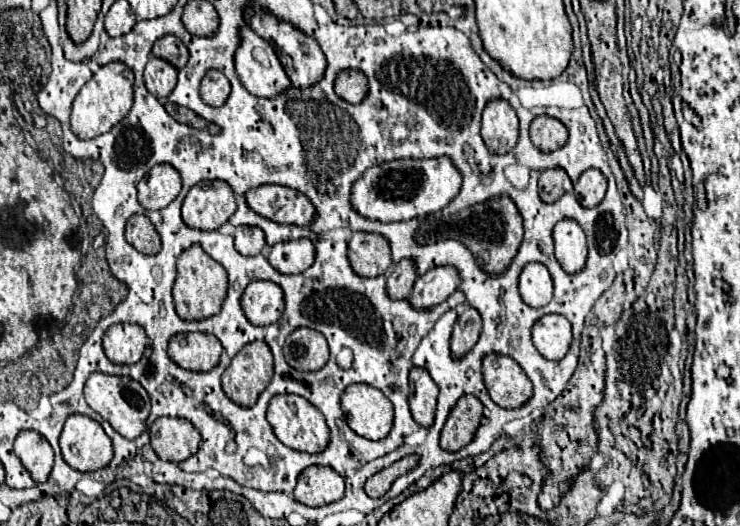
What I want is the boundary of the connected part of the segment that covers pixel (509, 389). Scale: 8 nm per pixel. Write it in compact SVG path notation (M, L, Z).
M485 356L481 374L491 400L503 408L517 408L533 396L531 380L511 356Z

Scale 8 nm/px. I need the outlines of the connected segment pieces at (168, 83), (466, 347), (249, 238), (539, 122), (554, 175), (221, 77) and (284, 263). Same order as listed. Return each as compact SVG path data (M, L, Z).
M151 58L149 64L145 66L145 86L147 90L157 96L157 98L167 98L177 84L177 70L161 60L161 58Z
M465 308L465 312L457 318L453 326L453 336L451 336L451 352L453 356L463 356L467 354L475 342L479 340L481 334L481 316L475 308Z
M239 226L235 230L235 248L243 256L257 256L267 246L265 234L257 226Z
M545 114L537 116L531 122L529 134L531 134L531 142L543 152L557 150L567 142L565 124L561 124L557 118L551 118L551 116L545 116Z
M549 168L549 170L541 172L539 196L543 202L555 202L569 190L573 190L573 184L563 168Z
M209 70L201 80L199 94L203 102L209 106L223 106L225 100L229 98L229 92L231 92L231 84L225 78L225 74L219 70Z
M289 240L279 242L269 252L269 262L283 274L301 274L315 260L315 246L311 240Z

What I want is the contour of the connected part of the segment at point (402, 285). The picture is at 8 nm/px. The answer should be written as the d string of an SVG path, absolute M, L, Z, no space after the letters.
M403 258L401 262L393 264L393 268L387 272L387 292L391 298L407 298L413 290L413 284L417 280L417 268L413 260Z

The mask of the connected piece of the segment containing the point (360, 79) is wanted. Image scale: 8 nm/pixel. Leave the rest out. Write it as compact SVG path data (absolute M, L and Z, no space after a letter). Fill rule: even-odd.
M343 70L335 80L335 92L349 104L359 104L367 96L367 80L361 70Z

